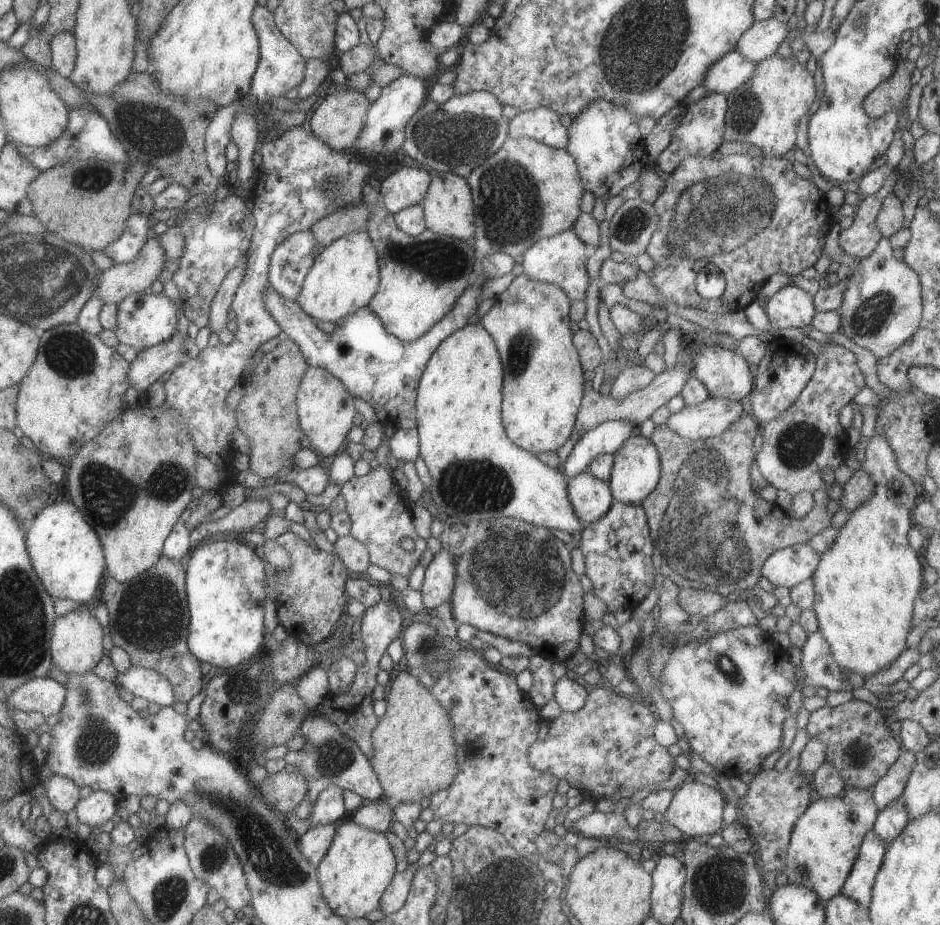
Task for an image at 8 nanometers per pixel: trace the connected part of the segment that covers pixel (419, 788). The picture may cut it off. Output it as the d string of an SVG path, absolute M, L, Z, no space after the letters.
M404 670L396 676L396 680L389 685L390 691L386 695L387 710L379 720L378 726L372 732L374 756L371 766L383 787L383 797L393 805L420 802L436 792L448 789L454 783L457 770L457 748L454 742L454 728L450 722L450 715L440 702L428 692L428 688L420 682L413 672Z

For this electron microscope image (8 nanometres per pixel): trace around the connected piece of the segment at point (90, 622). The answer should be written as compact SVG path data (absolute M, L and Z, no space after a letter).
M81 605L79 610L70 610L65 616L58 616L54 622L51 639L53 664L59 670L70 674L86 674L96 668L96 664L105 656L103 648L104 628L95 618L91 606Z

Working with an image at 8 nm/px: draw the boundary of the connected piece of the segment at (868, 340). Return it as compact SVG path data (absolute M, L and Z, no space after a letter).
M882 237L878 247L856 266L850 266L848 286L844 292L844 300L840 308L841 332L856 345L869 350L877 359L890 356L896 348L900 348L906 340L910 340L922 322L923 301L920 278L905 261L897 260L893 254L893 247L887 237Z

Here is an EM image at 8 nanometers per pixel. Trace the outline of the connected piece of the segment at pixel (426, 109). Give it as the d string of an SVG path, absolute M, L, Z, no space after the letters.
M484 91L455 95L445 104L438 104L428 98L427 102L416 110L416 113L406 126L406 140L404 140L404 154L421 167L430 168L440 173L454 172L466 179L472 170L484 164L492 154L504 146L508 137L509 120L502 116L503 105L496 96Z

